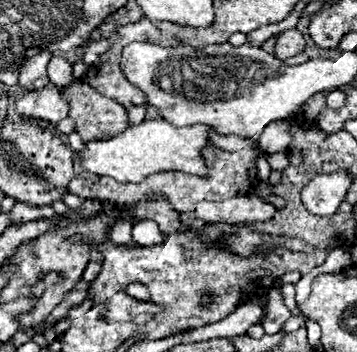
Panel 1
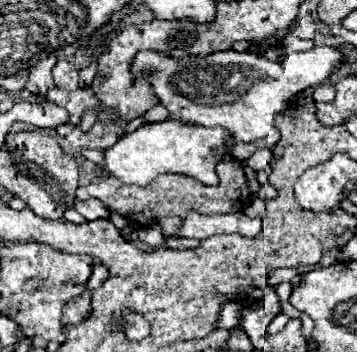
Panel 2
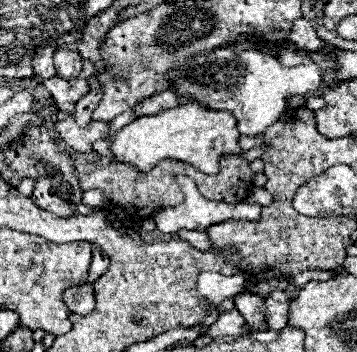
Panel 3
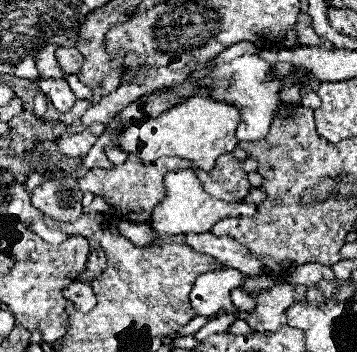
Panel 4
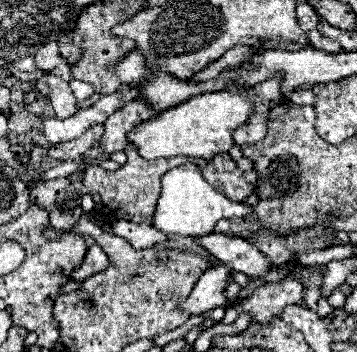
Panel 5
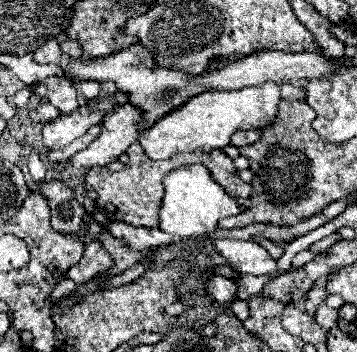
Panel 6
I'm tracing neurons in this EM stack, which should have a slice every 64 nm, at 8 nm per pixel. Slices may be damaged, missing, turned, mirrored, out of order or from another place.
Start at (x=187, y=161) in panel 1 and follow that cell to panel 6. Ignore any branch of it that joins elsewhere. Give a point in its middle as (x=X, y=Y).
(x=205, y=123)

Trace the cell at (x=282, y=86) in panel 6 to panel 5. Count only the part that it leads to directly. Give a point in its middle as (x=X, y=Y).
(x=301, y=97)

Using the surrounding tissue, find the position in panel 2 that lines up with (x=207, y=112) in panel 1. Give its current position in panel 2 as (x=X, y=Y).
(x=213, y=117)

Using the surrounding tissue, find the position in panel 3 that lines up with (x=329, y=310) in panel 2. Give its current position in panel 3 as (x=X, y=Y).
(x=328, y=321)

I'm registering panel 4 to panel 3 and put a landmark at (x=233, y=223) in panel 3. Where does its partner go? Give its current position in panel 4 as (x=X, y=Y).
(x=233, y=223)

